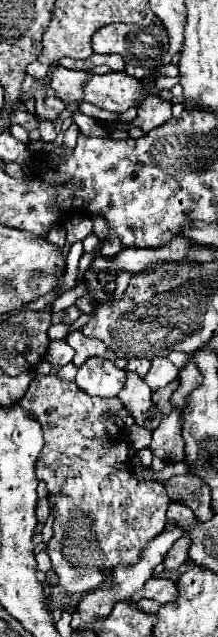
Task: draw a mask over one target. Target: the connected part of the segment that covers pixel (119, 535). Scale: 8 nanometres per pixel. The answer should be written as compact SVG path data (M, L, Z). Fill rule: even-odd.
M46 375L32 379L18 405L42 425L44 433L44 447L36 461L36 477L46 481L48 499L56 511L56 521L52 525L54 537L48 543L48 553L58 581L68 593L88 593L98 589L106 579L106 571L116 565L134 565L148 541L164 529L166 509L170 505L166 489L160 483L146 483L132 477L128 467L128 437L112 421L114 413L122 409L120 399L96 399L84 395L74 381L64 383L56 375Z

